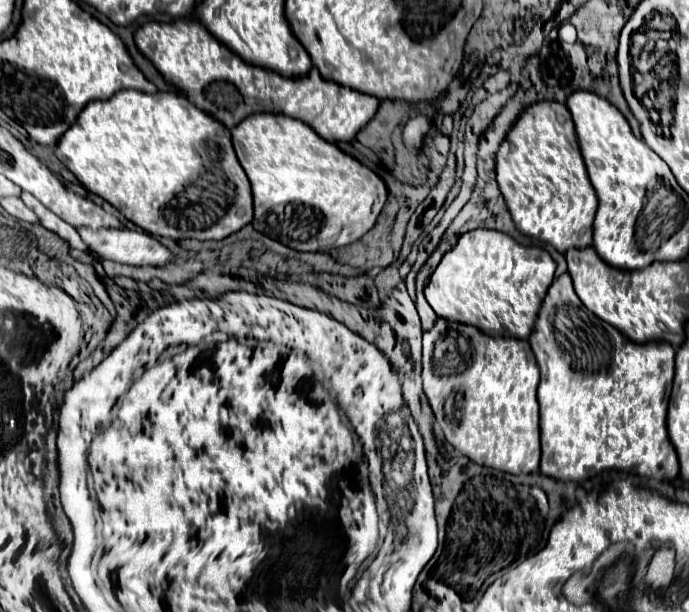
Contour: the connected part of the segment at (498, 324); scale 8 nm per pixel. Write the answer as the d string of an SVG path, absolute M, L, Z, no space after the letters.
M471 230L443 254L425 286L425 298L441 318L471 324L489 336L527 340L553 274L555 262L543 248L523 246L499 230Z

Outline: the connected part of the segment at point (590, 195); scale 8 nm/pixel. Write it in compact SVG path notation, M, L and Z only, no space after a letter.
M543 100L543 102L535 102L533 106L525 108L519 114L517 122L509 128L507 138L501 142L495 162L497 162L495 170L497 170L497 182L501 188L501 194L507 202L507 208L519 232L551 244L561 254L567 252L569 248L591 246L593 218L595 218L599 200L587 176L587 168L585 168L583 156L579 150L575 126L573 126L571 114L565 104Z

